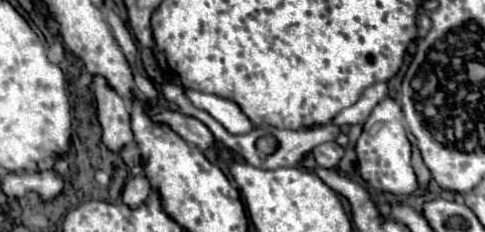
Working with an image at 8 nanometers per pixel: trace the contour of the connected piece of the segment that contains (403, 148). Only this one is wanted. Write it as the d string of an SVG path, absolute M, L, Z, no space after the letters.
M393 99L381 101L365 121L363 133L357 141L357 165L359 175L373 189L393 195L413 195L417 191L419 183L411 167L411 145L403 129L403 113Z

